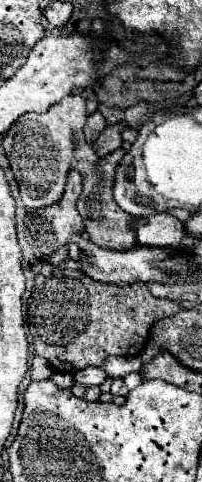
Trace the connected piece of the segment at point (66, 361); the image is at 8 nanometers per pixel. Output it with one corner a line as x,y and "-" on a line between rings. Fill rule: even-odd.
44,264
42,266
42,272
36,276
36,282
34,282
34,290
30,294
30,300
28,300
28,328
30,328
30,336
34,338
34,348
36,348
36,354
46,358
48,364
54,368
54,370
62,370
62,372
76,372
76,370
82,370
86,366
100,366
104,362
106,356
138,356
148,340
150,340
150,328
156,320
160,318
166,318
166,316
172,316
180,310
180,304
174,302
174,300
166,300
166,298
154,298
146,286
114,286
114,284
104,284
104,282
96,282
92,278
88,278
84,272
80,270
70,270
70,268
62,268
62,266
48,266

